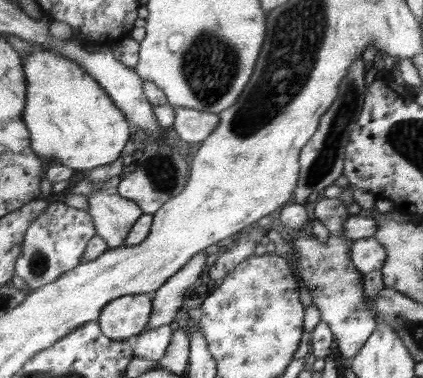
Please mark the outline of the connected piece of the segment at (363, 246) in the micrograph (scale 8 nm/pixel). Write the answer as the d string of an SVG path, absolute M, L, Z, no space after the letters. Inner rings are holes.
M374 236L353 242L350 256L356 270L365 275L381 271L387 261L385 247Z

